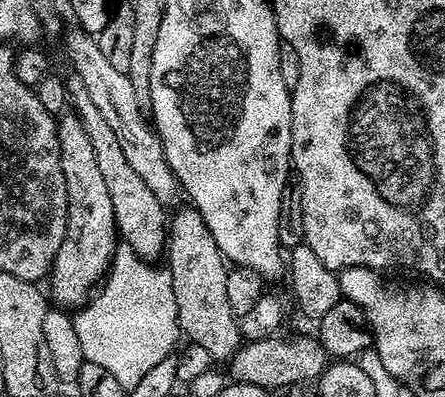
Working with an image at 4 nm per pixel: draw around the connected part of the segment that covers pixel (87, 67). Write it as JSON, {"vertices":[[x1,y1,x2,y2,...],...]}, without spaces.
{"vertices":[[73,33,65,35,65,38,67,37,66,50,70,53,71,64,74,65,73,73,82,77,84,88,88,88,88,96,92,99,92,104,96,104,100,116,104,116,104,121,112,128,116,140,120,140,120,148,123,150,125,158,128,159,128,165,144,179,144,184,148,184,148,188,152,188,152,193,156,196,156,200,160,200,162,206,177,207,179,205,178,197,181,199,184,191,178,185,178,178,172,172,172,168,164,156,164,148,162,141,158,138,157,130,148,121,144,107,136,100,136,92,132,89,132,80,128,80,124,70,115,68,109,63,108,56,104,56,104,52,100,52,100,44,95,35]]}

